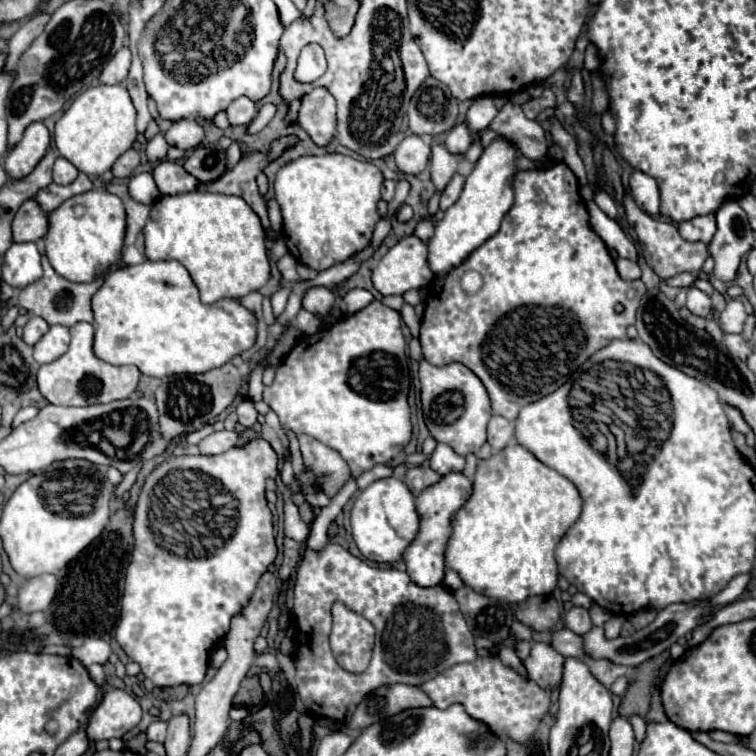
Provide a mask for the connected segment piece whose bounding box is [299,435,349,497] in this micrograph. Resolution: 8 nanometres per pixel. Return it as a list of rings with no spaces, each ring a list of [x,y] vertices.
[[[301,435],[299,445],[305,467],[319,475],[319,487],[325,491],[325,495],[333,497],[349,479],[349,467],[345,465],[345,461],[341,461],[337,451],[329,449],[309,435]]]

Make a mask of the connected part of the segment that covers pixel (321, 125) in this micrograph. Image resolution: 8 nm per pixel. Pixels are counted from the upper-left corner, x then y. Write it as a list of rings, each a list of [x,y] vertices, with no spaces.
[[[315,87],[303,97],[299,123],[317,145],[329,145],[335,137],[335,99],[325,87]]]

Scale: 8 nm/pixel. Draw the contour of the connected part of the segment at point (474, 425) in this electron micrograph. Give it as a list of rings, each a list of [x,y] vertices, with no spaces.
[[[425,359],[419,365],[421,379],[421,403],[423,417],[431,431],[431,435],[439,443],[451,445],[457,453],[477,453],[479,447],[487,441],[487,423],[491,419],[491,403],[489,393],[481,379],[463,363],[449,363],[443,367],[435,367]]]

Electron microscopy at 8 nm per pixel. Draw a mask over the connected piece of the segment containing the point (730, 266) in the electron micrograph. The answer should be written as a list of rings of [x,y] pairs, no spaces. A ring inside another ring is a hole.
[[[725,201],[717,211],[717,233],[709,243],[709,253],[715,261],[715,277],[729,283],[735,281],[741,257],[751,251],[755,237],[745,211],[737,201]]]

